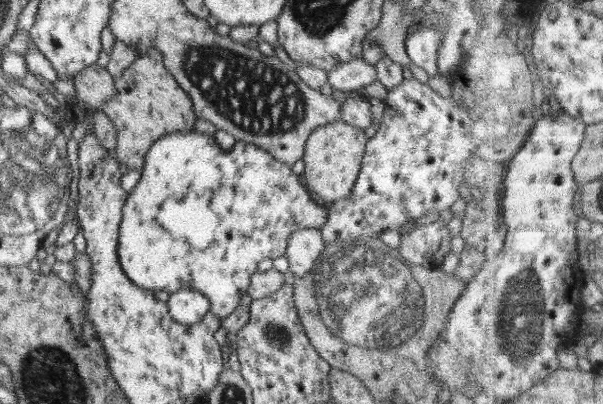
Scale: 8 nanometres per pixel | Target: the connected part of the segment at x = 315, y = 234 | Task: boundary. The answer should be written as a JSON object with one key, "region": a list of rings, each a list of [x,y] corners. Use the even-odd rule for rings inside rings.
{"region":[[[303,228],[288,238],[285,256],[289,261],[288,276],[303,278],[318,262],[324,251],[325,242],[321,229]]]}

